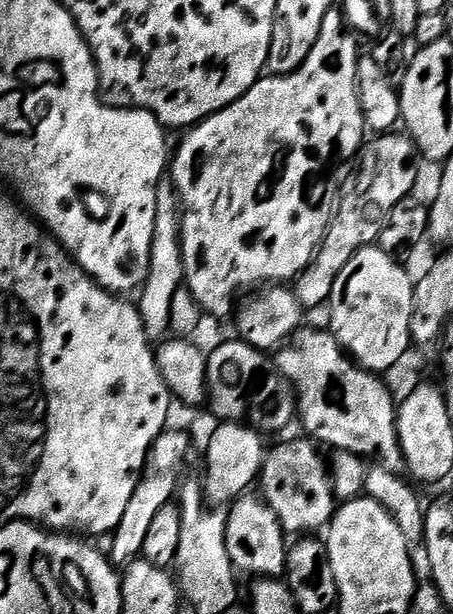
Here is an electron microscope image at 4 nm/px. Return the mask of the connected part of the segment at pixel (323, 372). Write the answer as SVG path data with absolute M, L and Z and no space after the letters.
M309 325L294 332L292 342L277 352L277 374L290 384L296 396L296 415L302 418L302 427L311 440L319 444L327 443L334 451L347 451L363 457L375 455L390 471L405 472L406 459L402 456L402 447L398 444L398 409L396 399L381 383L379 376L365 367L359 367L338 344L338 339L329 330L317 331Z

